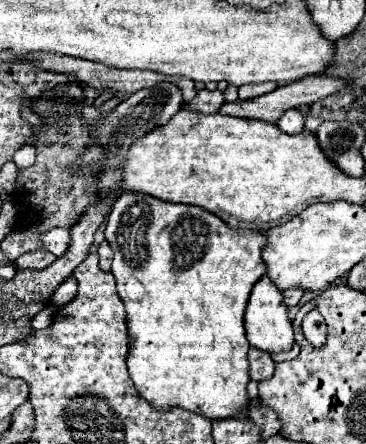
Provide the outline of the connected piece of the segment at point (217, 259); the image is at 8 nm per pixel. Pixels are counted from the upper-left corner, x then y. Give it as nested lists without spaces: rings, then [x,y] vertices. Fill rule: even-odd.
[[[124,192],[112,206],[114,210],[108,216],[106,222],[106,240],[110,242],[112,250],[114,250],[114,262],[112,262],[112,274],[118,282],[118,294],[122,298],[122,302],[126,304],[126,312],[128,312],[128,336],[130,336],[130,350],[128,350],[128,372],[130,378],[138,390],[138,394],[152,404],[154,410],[168,410],[174,406],[180,406],[188,412],[206,416],[210,420],[220,420],[220,418],[232,418],[236,416],[236,412],[240,412],[244,406],[250,404],[248,392],[246,392],[246,384],[248,384],[248,340],[246,340],[246,332],[244,332],[244,310],[248,304],[248,296],[252,292],[252,286],[262,278],[264,270],[264,262],[260,262],[260,252],[264,248],[264,232],[258,230],[234,230],[228,228],[218,216],[198,208],[198,206],[186,206],[186,204],[170,204],[158,198],[152,198],[148,194],[142,192]],[[140,290],[142,296],[138,300],[130,298],[130,292]]]

